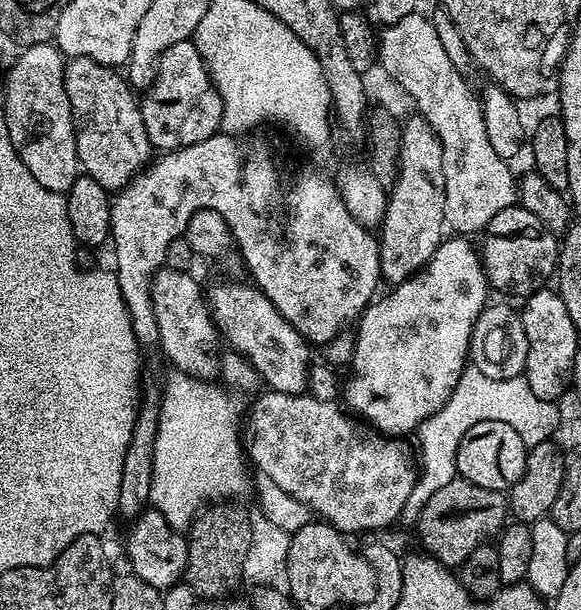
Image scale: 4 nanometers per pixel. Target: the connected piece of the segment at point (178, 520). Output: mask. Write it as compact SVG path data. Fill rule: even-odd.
M170 373L170 377L164 378L163 381L149 500L152 508L158 509L173 529L185 531L205 506L221 503L226 499L241 499L248 489L250 492L250 466L247 464L247 454L243 448L243 409L241 413L240 403L227 390L213 385L217 383L210 383L186 373Z

